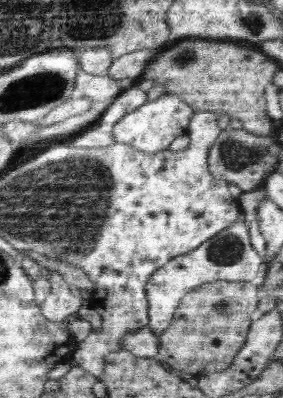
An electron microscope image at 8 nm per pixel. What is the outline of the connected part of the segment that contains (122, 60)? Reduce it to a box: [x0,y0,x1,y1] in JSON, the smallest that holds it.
[107,48,161,82]

